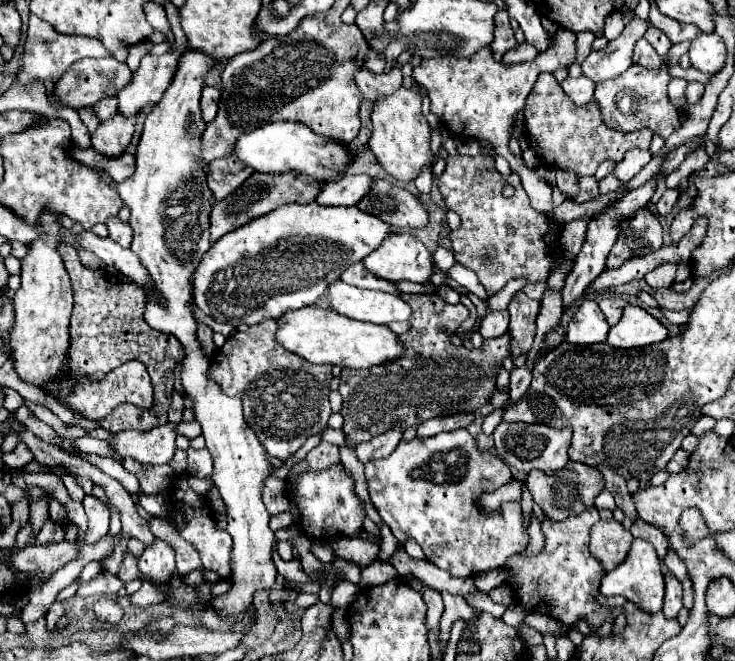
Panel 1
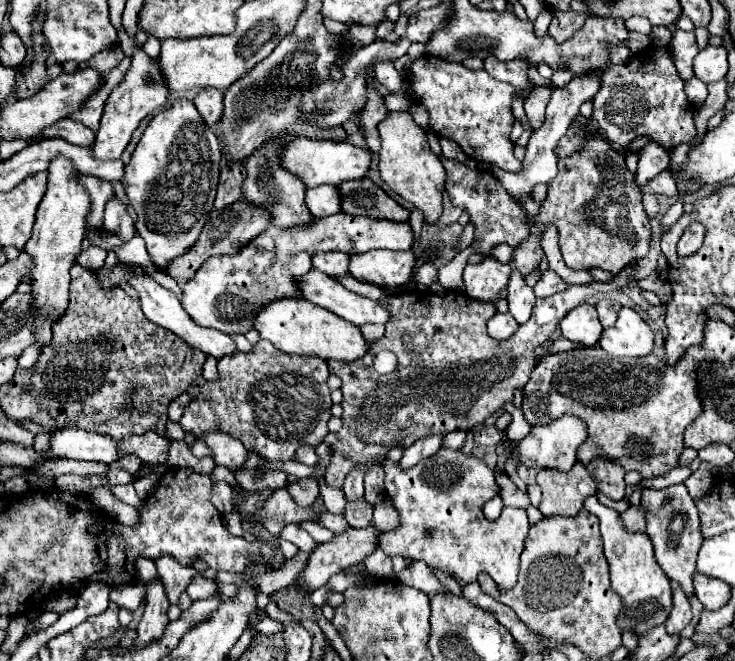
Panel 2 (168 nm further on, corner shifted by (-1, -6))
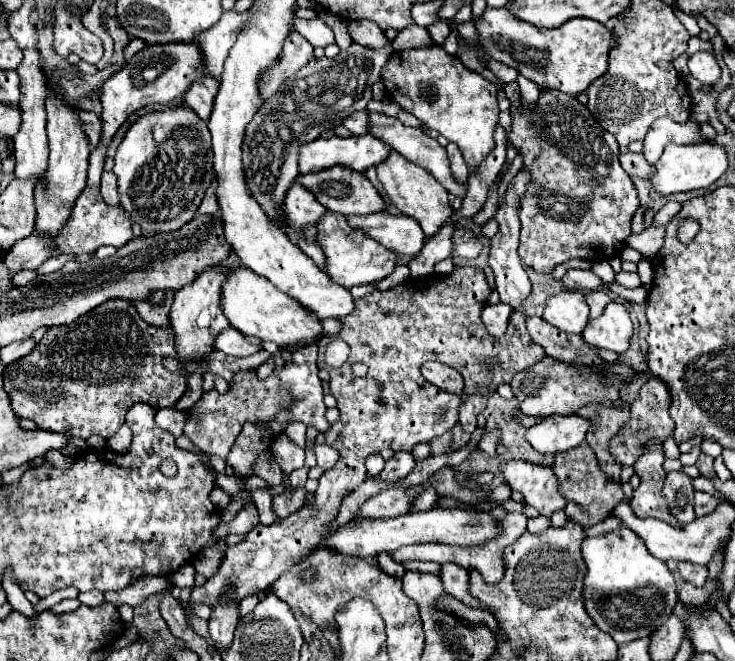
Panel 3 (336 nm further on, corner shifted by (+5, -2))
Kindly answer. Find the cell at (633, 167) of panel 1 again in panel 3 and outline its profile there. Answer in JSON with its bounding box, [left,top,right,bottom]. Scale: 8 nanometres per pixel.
[644,118,704,164]

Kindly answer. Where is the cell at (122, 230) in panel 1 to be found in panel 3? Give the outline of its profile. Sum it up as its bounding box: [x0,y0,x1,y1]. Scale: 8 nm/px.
[100,172,118,206]

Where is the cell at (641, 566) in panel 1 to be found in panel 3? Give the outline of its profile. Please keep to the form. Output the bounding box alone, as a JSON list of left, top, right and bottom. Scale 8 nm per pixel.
[582,528,678,644]

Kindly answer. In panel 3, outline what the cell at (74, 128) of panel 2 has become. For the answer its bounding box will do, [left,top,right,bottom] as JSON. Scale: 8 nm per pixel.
[78,112,102,148]

